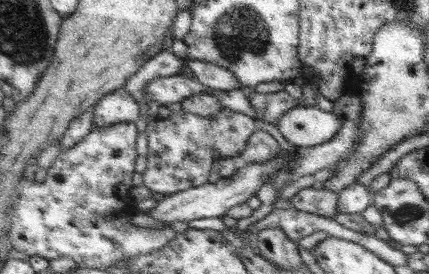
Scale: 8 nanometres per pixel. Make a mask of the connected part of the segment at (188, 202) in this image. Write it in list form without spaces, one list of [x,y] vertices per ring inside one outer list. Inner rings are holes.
[[[294,146],[294,148],[296,148],[294,152],[282,150],[276,158],[266,160],[266,162],[248,162],[246,168],[236,170],[230,178],[220,178],[216,184],[204,184],[200,188],[190,188],[188,192],[174,194],[174,196],[162,200],[154,210],[150,210],[146,214],[150,214],[152,218],[158,218],[158,220],[166,220],[166,222],[176,222],[176,220],[188,222],[188,220],[196,220],[196,218],[222,218],[224,214],[228,214],[230,208],[238,206],[238,204],[244,204],[250,198],[254,198],[258,194],[258,190],[264,186],[264,182],[270,180],[270,176],[274,176],[272,180],[276,180],[276,176],[284,170],[284,158],[288,158],[286,174],[292,176],[294,170],[296,170],[298,158],[300,158],[300,150],[304,146]]]

